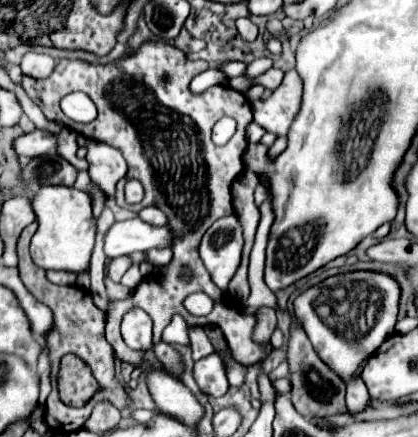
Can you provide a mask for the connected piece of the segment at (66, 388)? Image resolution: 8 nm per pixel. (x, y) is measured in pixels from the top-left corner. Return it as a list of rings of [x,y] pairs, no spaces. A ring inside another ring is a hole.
[[[73,354],[61,360],[59,370],[59,396],[69,406],[83,406],[95,392],[97,380],[93,378],[89,366]]]

